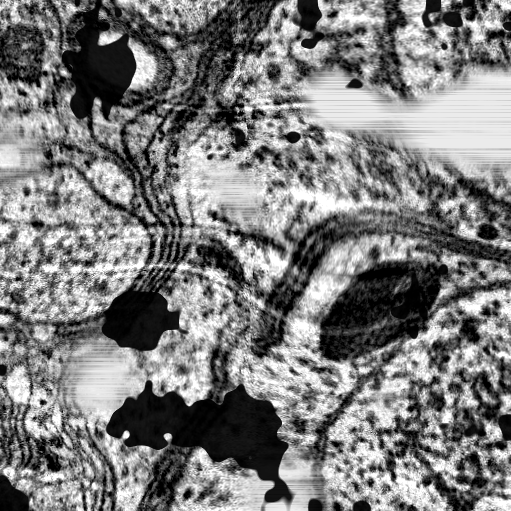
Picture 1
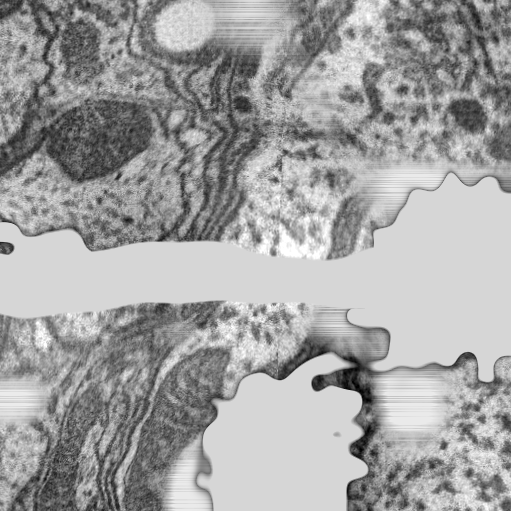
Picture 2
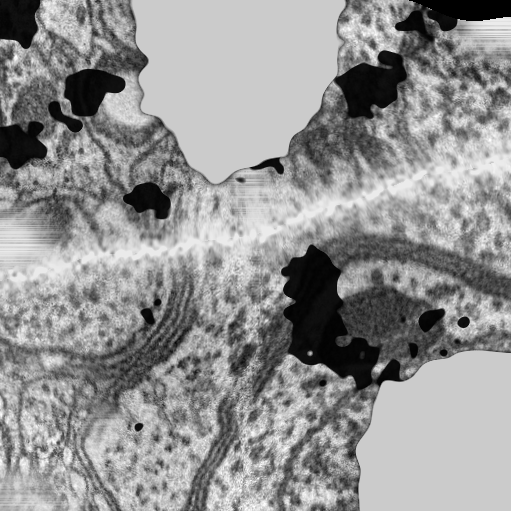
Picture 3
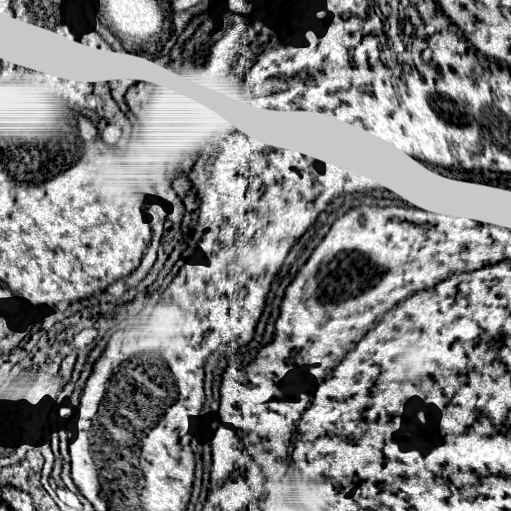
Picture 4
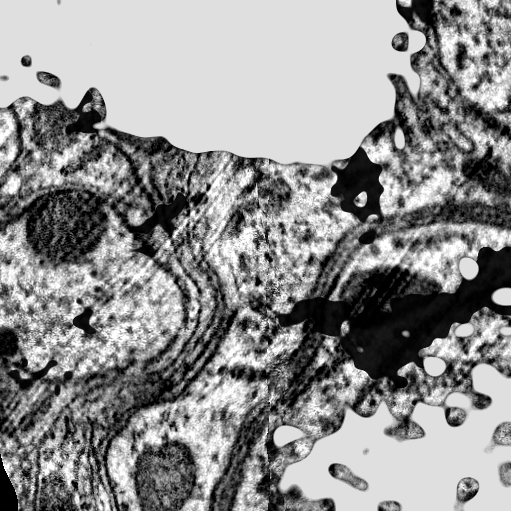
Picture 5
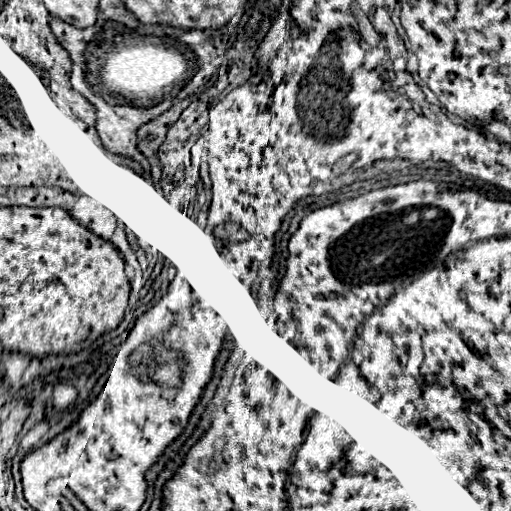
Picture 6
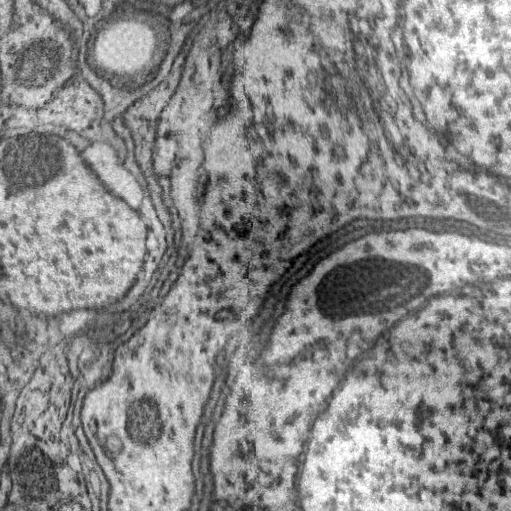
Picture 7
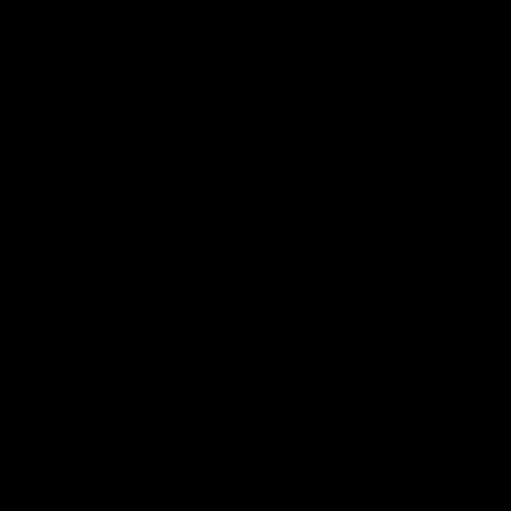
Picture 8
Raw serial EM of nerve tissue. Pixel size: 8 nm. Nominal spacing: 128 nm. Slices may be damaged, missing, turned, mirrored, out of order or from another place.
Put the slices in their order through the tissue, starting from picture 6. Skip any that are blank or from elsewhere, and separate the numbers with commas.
6, 1, 3, 7, 5, 4, 2

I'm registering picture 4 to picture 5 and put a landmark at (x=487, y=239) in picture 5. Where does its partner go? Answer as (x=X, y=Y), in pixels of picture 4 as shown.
(x=481, y=227)

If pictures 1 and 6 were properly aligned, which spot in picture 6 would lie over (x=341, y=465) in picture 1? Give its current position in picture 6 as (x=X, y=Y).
(x=306, y=495)

